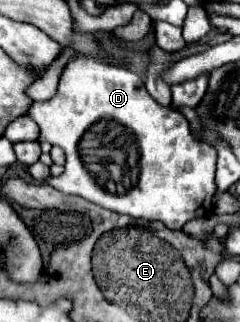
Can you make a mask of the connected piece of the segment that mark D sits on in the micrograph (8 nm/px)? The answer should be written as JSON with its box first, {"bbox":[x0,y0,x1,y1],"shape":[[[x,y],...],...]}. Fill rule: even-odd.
{"bbox":[29,57,217,229],"shape":[[[75,57],[65,65],[57,93],[49,101],[35,101],[29,117],[39,125],[41,141],[59,145],[65,151],[65,171],[47,181],[57,191],[79,195],[103,209],[135,219],[161,221],[169,229],[181,229],[187,221],[213,211],[217,151],[207,143],[197,143],[189,121],[179,111],[159,105],[133,71],[93,57]]]}

